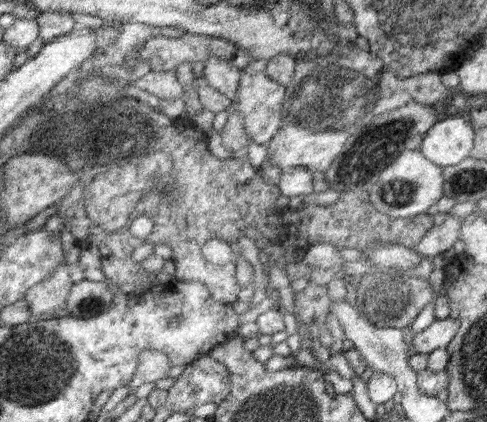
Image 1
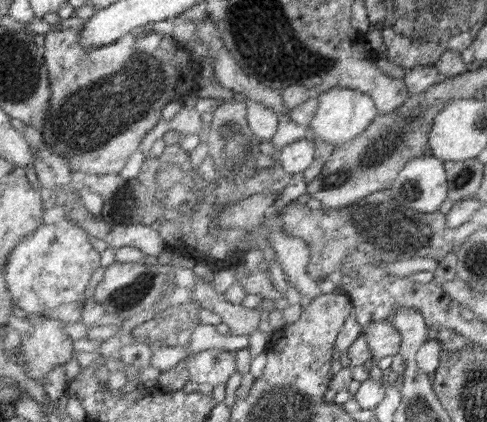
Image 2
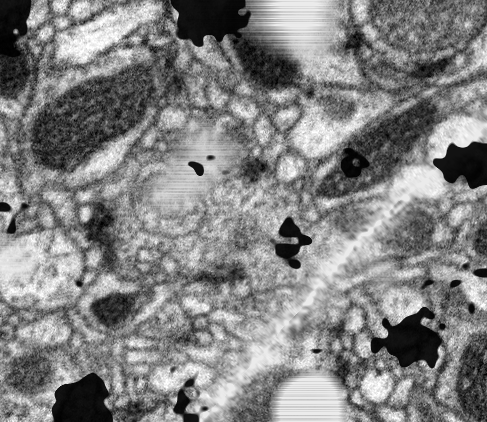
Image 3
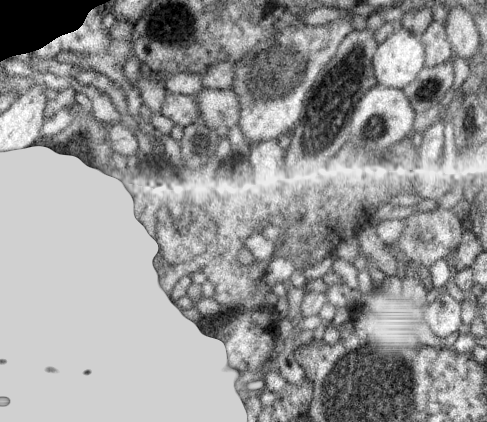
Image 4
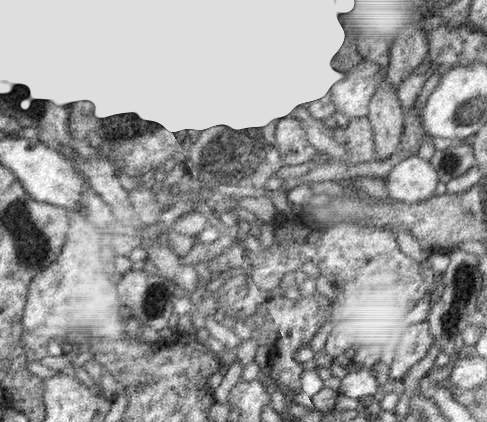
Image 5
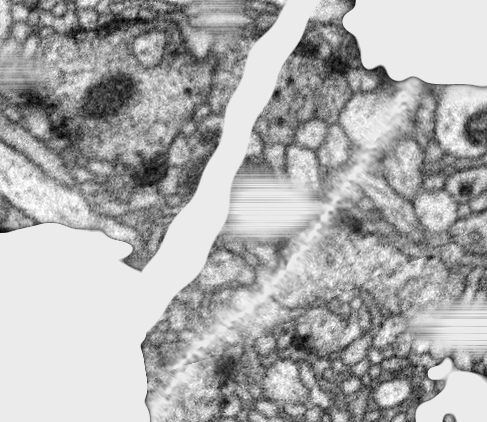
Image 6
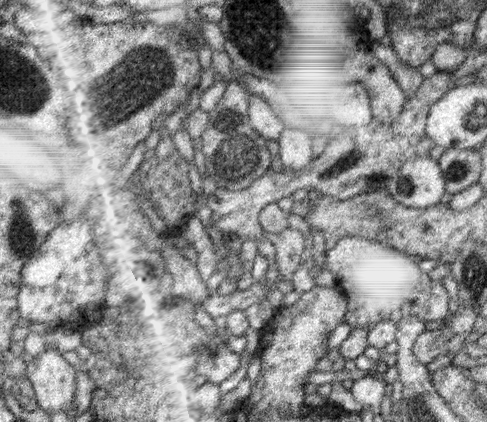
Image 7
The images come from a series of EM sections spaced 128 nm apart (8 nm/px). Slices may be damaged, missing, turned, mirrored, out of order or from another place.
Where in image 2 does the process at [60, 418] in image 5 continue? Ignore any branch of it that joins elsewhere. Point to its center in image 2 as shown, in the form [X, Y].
[47, 346]

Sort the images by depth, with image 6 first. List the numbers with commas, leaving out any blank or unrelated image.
6, 5, 7, 2, 3, 4, 1

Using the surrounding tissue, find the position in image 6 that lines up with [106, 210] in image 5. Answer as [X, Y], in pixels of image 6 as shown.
[61, 201]

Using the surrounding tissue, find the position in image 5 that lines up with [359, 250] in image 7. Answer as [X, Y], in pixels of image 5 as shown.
[352, 242]

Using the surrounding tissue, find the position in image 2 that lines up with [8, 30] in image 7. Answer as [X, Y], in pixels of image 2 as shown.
[5, 23]

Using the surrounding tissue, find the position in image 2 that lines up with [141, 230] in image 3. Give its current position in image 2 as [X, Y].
[146, 225]

